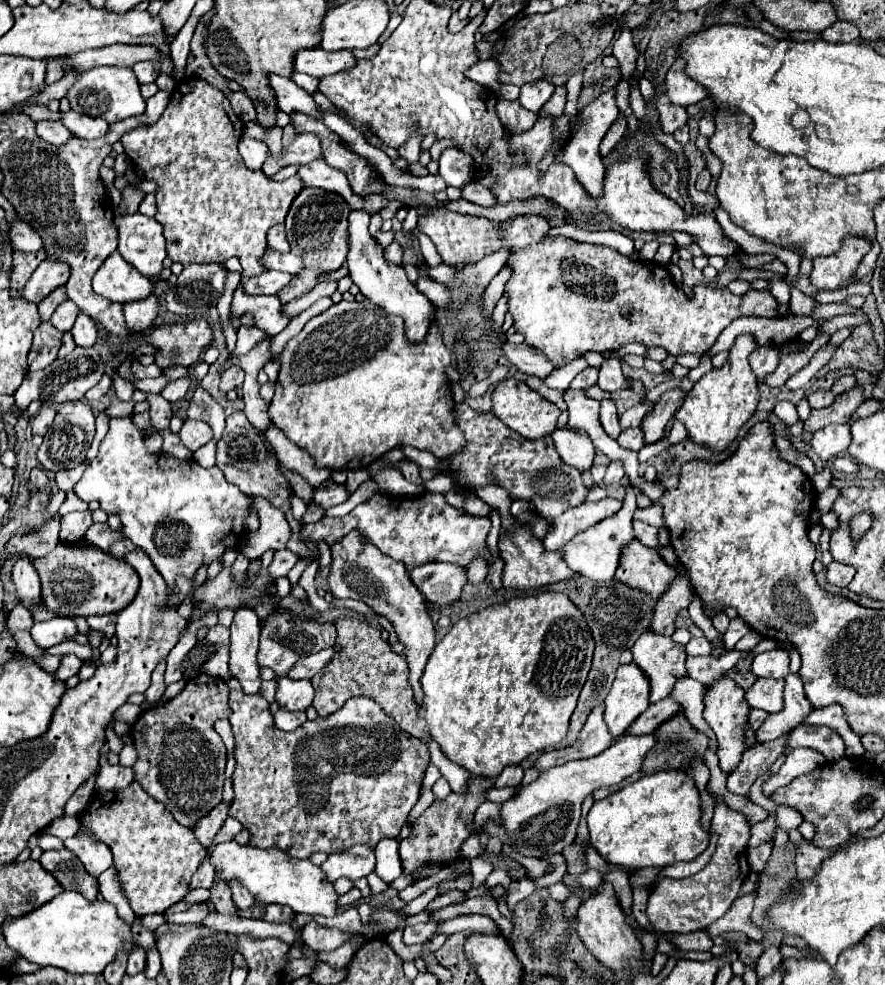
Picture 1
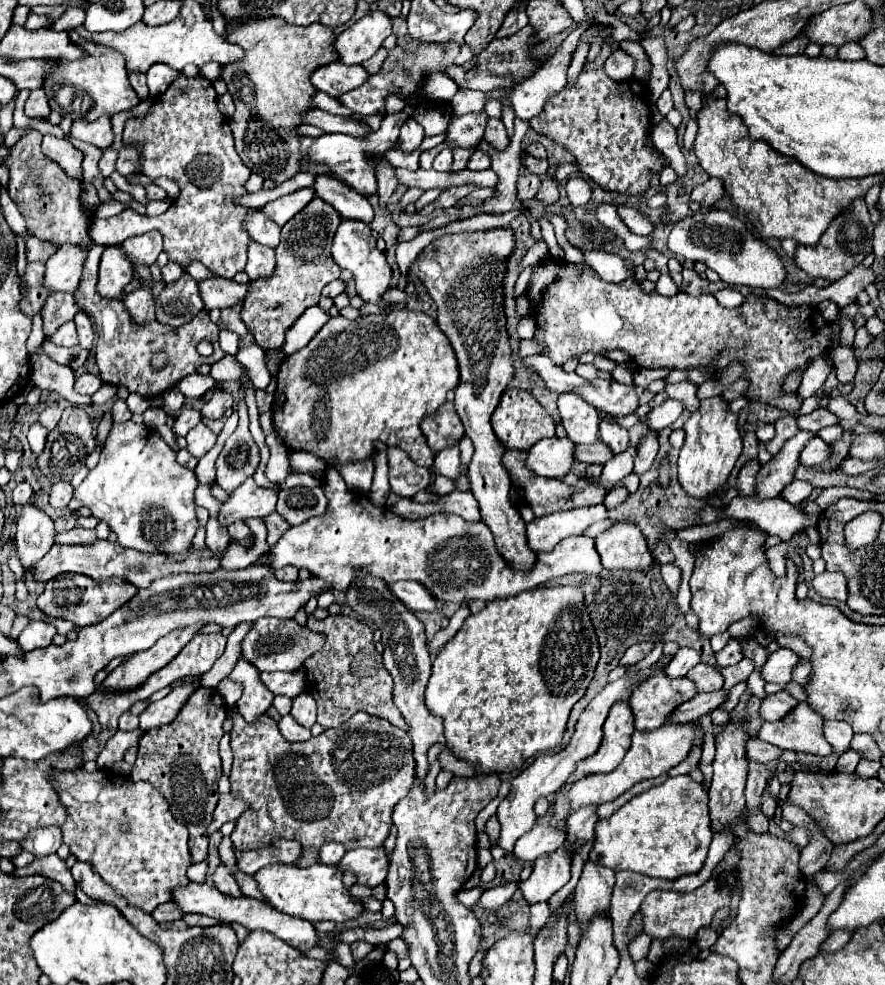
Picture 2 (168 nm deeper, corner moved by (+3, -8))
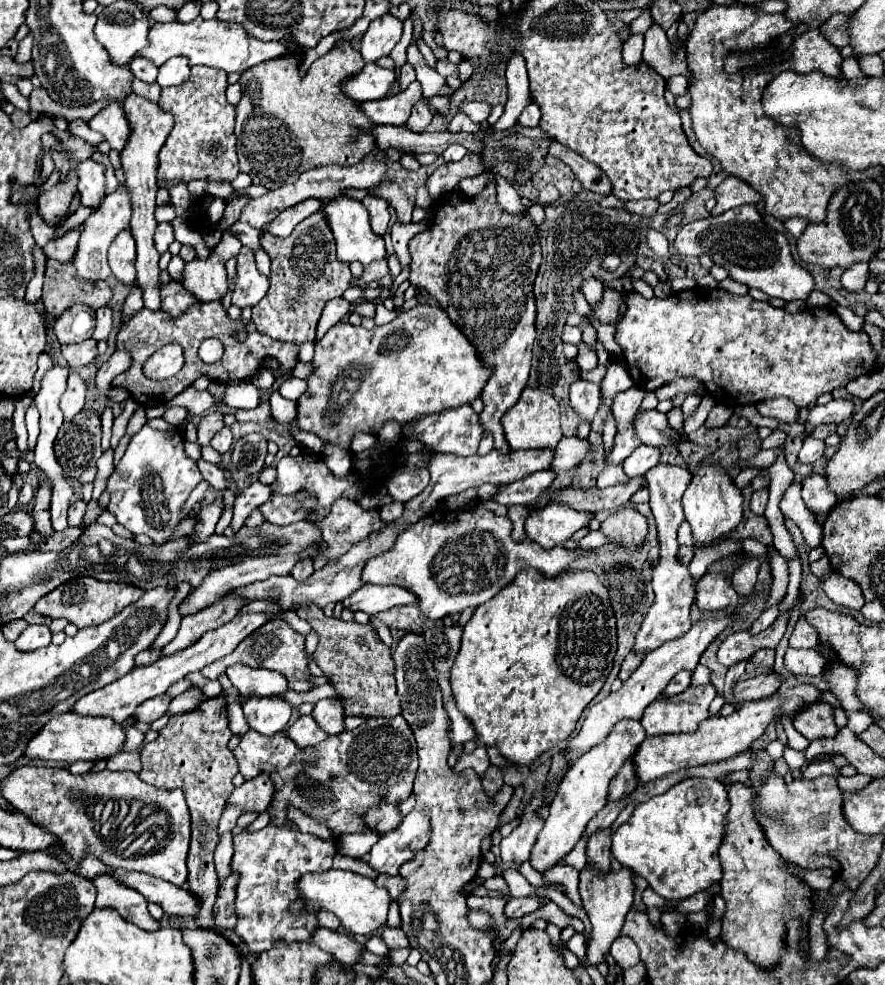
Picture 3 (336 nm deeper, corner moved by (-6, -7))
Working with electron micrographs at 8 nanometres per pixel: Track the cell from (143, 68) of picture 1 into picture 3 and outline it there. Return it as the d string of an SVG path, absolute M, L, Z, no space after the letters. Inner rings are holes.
M175 56L171 60L167 60L161 68L159 68L159 76L157 76L157 84L161 88L169 88L169 86L179 86L183 82L187 82L189 78L189 62L185 56Z

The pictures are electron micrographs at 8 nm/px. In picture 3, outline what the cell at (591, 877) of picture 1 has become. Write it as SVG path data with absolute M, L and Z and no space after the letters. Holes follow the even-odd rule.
M619 936L611 944L611 956L617 960L617 964L621 968L629 968L629 966L635 966L639 962L639 948L633 942L633 938Z

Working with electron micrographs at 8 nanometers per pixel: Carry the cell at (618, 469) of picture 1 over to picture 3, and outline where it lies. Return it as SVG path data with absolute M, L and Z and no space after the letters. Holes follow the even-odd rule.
M639 446L639 450L635 450L629 458L625 458L623 468L629 478L637 478L645 476L645 472L657 464L659 464L659 450L653 446Z

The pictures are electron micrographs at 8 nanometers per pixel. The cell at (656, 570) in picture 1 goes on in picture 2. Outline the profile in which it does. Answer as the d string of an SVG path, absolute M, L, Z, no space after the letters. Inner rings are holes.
M622 519L604 533L600 533L594 539L594 545L604 569L648 569L652 565L652 555L648 553L646 547L646 537L630 519Z

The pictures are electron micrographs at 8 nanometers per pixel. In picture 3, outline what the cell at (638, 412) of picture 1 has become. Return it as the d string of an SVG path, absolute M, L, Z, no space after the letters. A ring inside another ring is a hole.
M689 394L689 396L683 400L683 404L681 404L681 412L683 412L683 418L691 416L691 414L697 410L699 402L701 402L701 396L697 396L697 394Z

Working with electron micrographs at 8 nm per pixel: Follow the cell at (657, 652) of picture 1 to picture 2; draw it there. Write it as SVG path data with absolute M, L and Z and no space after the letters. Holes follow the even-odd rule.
M664 671L656 673L642 681L632 693L630 709L634 713L634 727L640 731L662 727L670 719L670 713L696 693L690 679L668 679Z

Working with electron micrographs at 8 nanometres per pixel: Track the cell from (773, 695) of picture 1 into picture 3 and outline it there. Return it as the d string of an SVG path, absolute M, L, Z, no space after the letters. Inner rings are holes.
M813 702L811 706L803 706L803 710L793 716L793 726L807 740L821 736L829 738L837 730L831 716L831 706L827 702Z

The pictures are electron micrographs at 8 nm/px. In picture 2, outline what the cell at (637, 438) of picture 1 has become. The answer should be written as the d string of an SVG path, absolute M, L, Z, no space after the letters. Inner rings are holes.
M602 441L592 443L590 447L578 447L576 445L574 453L576 453L576 461L582 461L582 463L600 463L600 465L604 465L608 459L614 457L610 447L606 443L602 443Z

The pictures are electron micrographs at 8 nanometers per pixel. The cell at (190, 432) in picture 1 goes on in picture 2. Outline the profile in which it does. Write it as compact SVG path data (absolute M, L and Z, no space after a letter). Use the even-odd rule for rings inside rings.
M198 423L188 435L186 435L186 441L188 441L188 453L192 457L204 457L216 443L216 433L212 433L204 423Z

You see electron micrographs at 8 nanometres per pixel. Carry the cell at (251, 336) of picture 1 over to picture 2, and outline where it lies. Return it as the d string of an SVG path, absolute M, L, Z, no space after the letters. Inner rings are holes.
M312 199L294 219L282 227L280 243L276 251L276 271L270 279L250 281L250 295L244 299L240 319L254 333L262 349L280 349L284 345L286 331L296 319L312 305L318 305L322 289L340 277L340 267L330 255L334 231L338 229L338 211L326 205L322 199Z

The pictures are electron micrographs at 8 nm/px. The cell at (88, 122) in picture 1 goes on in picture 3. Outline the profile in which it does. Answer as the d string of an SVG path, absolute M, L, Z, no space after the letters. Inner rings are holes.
M109 104L101 112L97 112L91 120L87 120L87 126L91 130L97 130L99 134L103 134L113 150L117 150L117 152L123 150L123 146L127 142L127 120L125 120L121 104L119 106Z

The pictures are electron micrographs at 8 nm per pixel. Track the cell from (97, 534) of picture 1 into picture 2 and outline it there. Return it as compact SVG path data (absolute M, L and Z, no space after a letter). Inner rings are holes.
M74 527L70 531L56 535L56 543L66 543L66 545L90 545L94 541L96 533L92 529L82 529L82 527Z

